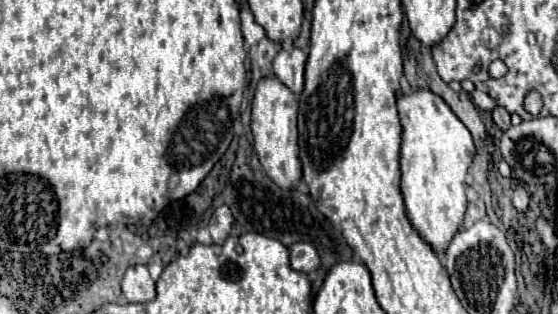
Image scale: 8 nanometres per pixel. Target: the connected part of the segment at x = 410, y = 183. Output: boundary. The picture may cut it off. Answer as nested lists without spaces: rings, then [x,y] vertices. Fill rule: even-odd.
[[[417,90],[397,102],[403,126],[401,138],[401,192],[411,226],[437,254],[443,254],[463,224],[467,212],[465,176],[475,156],[469,130],[451,108],[433,92]]]

